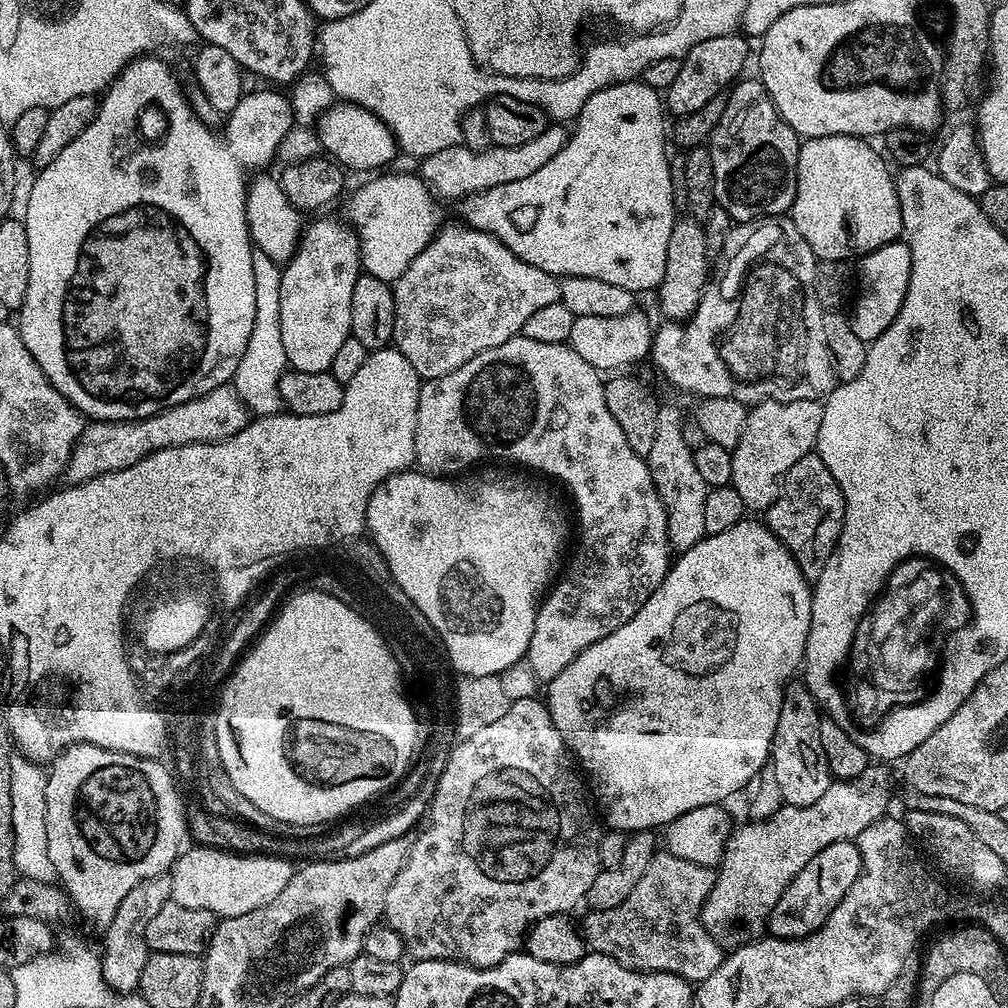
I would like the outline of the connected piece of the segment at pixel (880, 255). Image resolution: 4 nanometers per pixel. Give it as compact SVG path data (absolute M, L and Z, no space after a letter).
M897 242L861 255L859 260L858 295L854 300L856 309L850 312L850 319L854 334L858 334L858 338L865 342L871 342L884 333L886 326L890 326L890 322L898 318L898 310L902 310L902 302L910 286L912 259L907 243Z

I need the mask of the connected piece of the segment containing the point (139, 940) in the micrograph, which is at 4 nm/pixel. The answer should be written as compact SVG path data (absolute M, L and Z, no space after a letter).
M167 875L155 876L153 880L144 880L126 898L122 898L122 906L118 906L118 914L114 914L114 922L103 929L104 952L100 956L100 965L105 982L118 992L136 992L142 969L146 966L150 949L146 942L146 926L162 906L172 899L172 885Z

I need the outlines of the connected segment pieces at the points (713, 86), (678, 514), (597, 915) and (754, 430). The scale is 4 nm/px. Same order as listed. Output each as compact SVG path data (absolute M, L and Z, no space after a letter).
M740 34L706 38L706 42L698 42L698 46L694 46L694 50L687 52L680 61L678 78L666 93L667 111L671 115L673 112L673 117L676 118L694 114L720 92L731 89L732 85L741 79L740 71L748 60L747 42L749 43Z
M661 434L654 438L654 446L650 446L650 454L646 459L654 486L666 506L668 540L677 553L690 550L690 546L703 540L706 535L706 494L709 489L708 484L702 482L702 477L698 475L694 451L686 446L681 434Z
M667 850L657 851L650 866L646 866L646 874L638 878L638 886L630 890L630 898L622 902L622 906L614 906L614 910L589 911L588 917L582 920L584 943L591 951L614 958L622 966L632 968L636 972L669 972L681 976L689 982L703 982L718 970L726 952L715 937L704 928L701 920L703 904L716 884L717 873L712 868L698 866L694 862L686 862Z
M764 400L748 408L746 430L738 446L732 449L734 474L731 488L738 490L745 509L766 510L775 502L780 493L784 475L808 452L815 449L818 430L822 430L824 406L820 400L799 400L798 402L778 402Z

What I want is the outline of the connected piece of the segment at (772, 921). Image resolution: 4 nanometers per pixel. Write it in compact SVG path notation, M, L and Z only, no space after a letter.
M851 840L834 842L826 846L826 850L814 854L814 858L810 858L810 862L802 866L800 873L793 878L790 886L786 886L785 892L770 910L767 935L778 940L800 940L811 932L817 932L826 922L826 918L830 918L834 906L842 902L846 890L854 886L861 870L860 851Z

